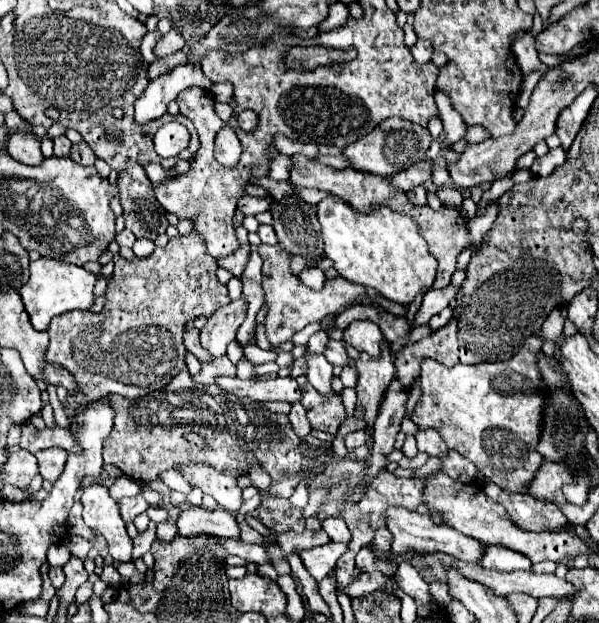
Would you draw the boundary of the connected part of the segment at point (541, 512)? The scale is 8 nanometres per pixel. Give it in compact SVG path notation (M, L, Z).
M487 482L483 492L493 498L495 502L503 504L507 514L511 516L511 520L529 532L545 532L543 526L551 526L551 530L559 530L563 526L569 524L569 520L563 516L563 512L547 502L539 502L529 494L511 494L499 486L495 486L493 482Z

